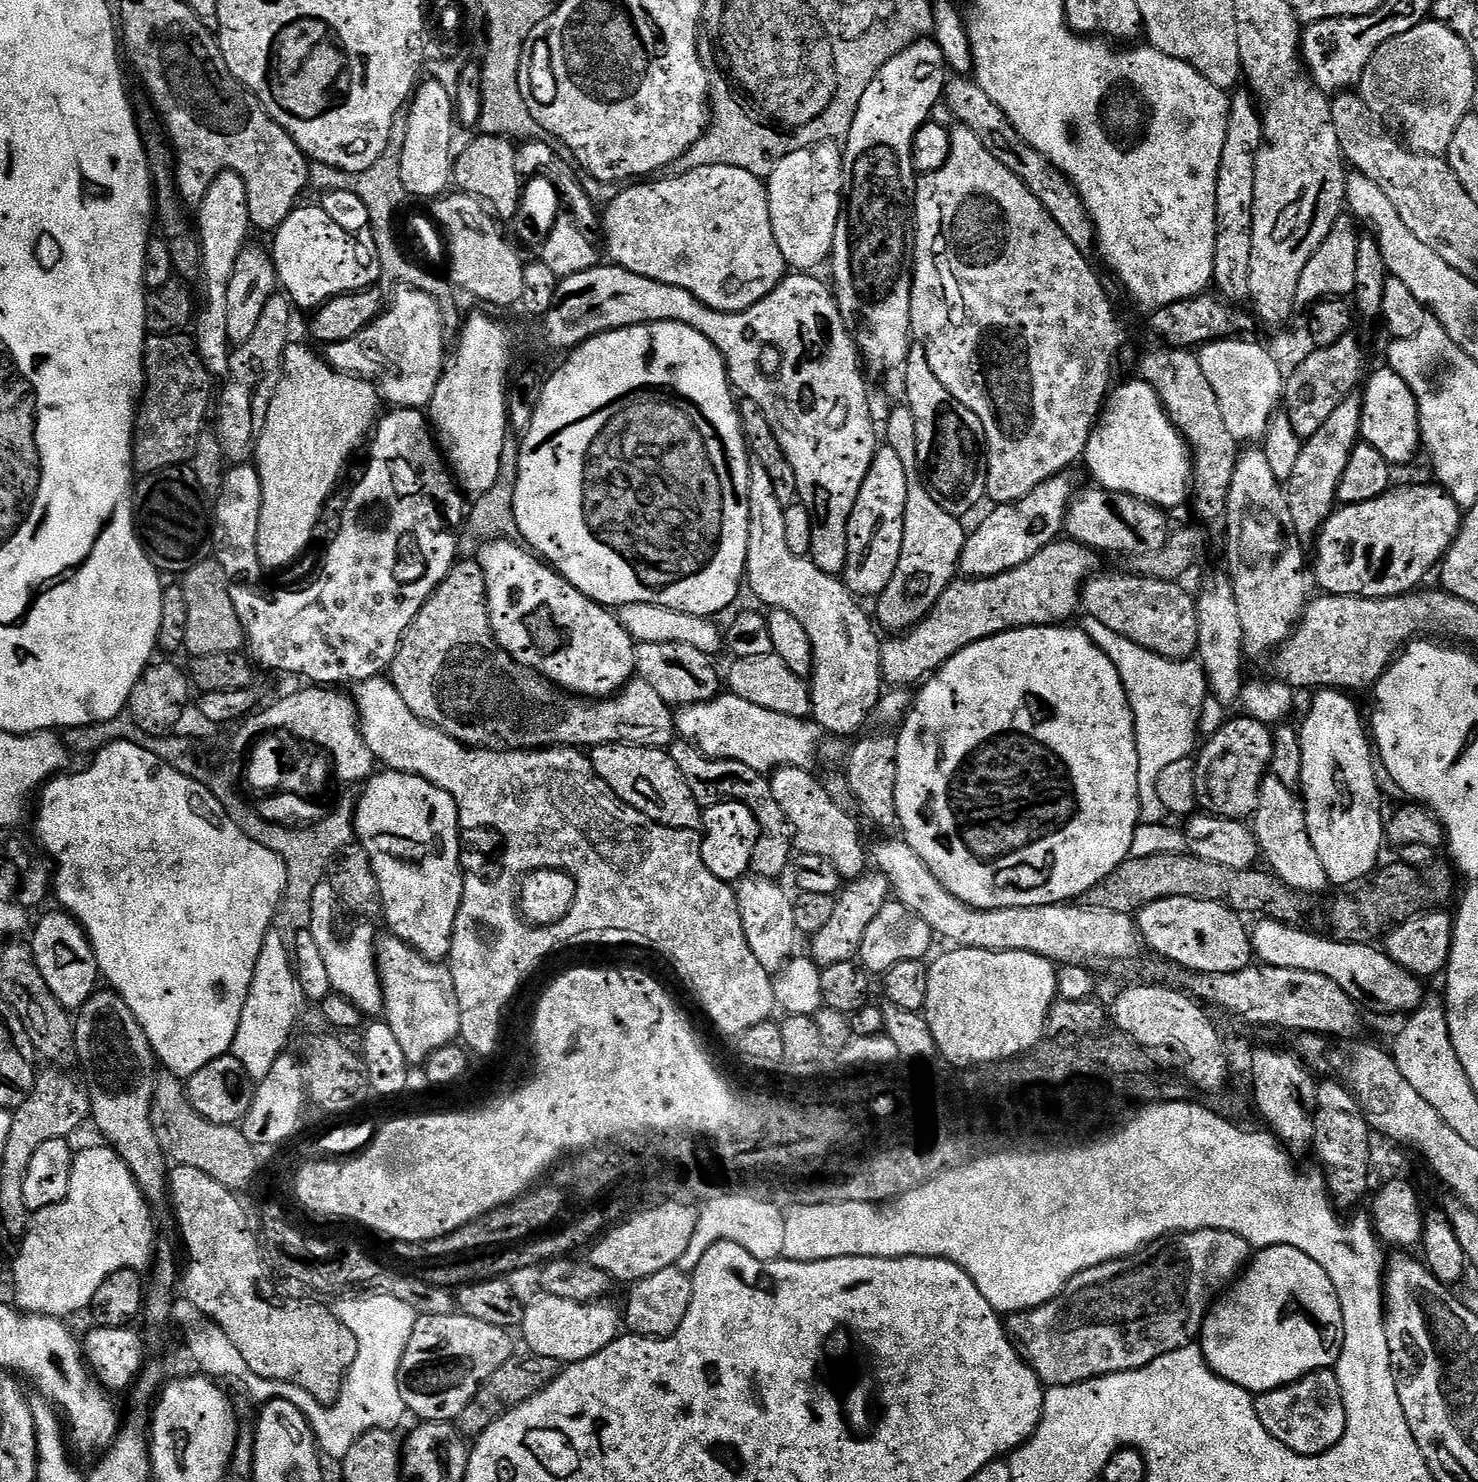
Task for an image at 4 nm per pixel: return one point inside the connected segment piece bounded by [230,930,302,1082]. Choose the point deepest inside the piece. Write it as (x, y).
(273, 1004)

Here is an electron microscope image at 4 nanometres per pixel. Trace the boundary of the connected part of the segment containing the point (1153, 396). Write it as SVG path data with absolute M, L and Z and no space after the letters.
M1143 378L1135 379L1109 395L1096 427L1092 429L1092 437L1084 447L1082 460L1088 463L1088 470L1096 479L1093 481L1105 492L1130 494L1159 508L1173 510L1190 500L1192 449L1188 447L1184 435L1172 424L1156 391Z

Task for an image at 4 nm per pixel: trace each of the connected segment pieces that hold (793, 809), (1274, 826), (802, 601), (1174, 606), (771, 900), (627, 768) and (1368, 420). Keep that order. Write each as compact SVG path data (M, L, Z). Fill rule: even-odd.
M780 768L770 778L774 798L778 806L782 806L782 814L786 814L792 827L795 851L829 861L845 881L860 879L865 875L867 866L864 842L856 818L835 806L821 779L812 775L807 768Z
M1273 774L1266 776L1260 787L1260 806L1250 827L1256 835L1261 857L1265 861L1268 859L1267 867L1282 878L1286 886L1305 894L1324 892L1330 888L1326 870L1314 851L1314 842L1310 842L1303 799L1295 791L1287 789Z
M753 459L751 461L752 465L752 481L750 482L750 542L748 543L748 557L746 558L746 566L744 567L745 573L746 573L746 584L748 587L748 584L750 587L752 587L752 592L754 595L757 596L758 599L761 600L762 603L765 604L766 607L768 607L768 610L786 610L786 614L794 614L794 618L798 618L798 622L802 622L802 626L806 626L806 634L810 634L810 642L812 643L812 660L814 663L814 673L812 674L810 678L810 691L812 694L812 715L811 719L815 721L815 723L819 724L821 728L824 729L825 733L831 734L832 732L836 736L852 736L855 734L856 731L859 730L860 727L863 726L864 723L867 722L869 719L870 721L873 719L876 705L879 704L880 698L882 695L882 687L880 688L880 684L882 685L882 673L880 670L880 645L882 643L881 637L876 637L877 629L874 627L873 621L870 619L868 621L868 616L866 613L863 612L862 609L860 609L861 601L857 599L857 597L853 596L852 592L849 590L847 584L844 583L843 579L837 578L835 576L827 576L822 570L818 570L818 566L812 559L810 559L808 556L796 556L794 553L790 550L790 545L786 542L786 514L784 513L785 505L782 502L778 502L778 494L774 494L774 482L770 478L770 474L766 474L766 466L762 466L762 462L758 462L757 460Z
M1131 574L1132 576L1100 576L1089 579L1082 593L1082 608L1087 615L1098 618L1102 626L1130 638L1138 646L1171 660L1191 660L1197 655L1200 646L1200 623L1196 609L1197 597L1192 596L1180 582L1153 580L1150 576Z
M745 878L739 881L735 889L746 940L750 942L750 948L754 950L758 962L762 962L762 966L770 974L779 973L788 964L798 938L796 904L776 884L779 883L772 878Z
M598 744L591 749L590 759L598 778L610 786L612 793L623 804L646 814L654 822L667 828L699 829L702 824L702 809L694 798L682 770L672 761L671 755L660 746L640 744ZM652 747L652 748L648 748Z
M1381 366L1373 376L1371 373L1362 392L1364 406L1360 435L1363 443L1374 446L1374 450L1378 450L1378 454L1382 454L1382 458L1386 458L1393 466L1410 463L1415 458L1416 451L1421 451L1422 448L1420 407L1414 390L1410 390L1410 386L1402 382L1393 368Z

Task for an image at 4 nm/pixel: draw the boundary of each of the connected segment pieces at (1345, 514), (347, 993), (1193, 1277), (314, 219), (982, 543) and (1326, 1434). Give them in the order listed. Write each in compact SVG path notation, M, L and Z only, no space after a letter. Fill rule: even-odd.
M1408 484L1405 488L1396 486L1376 500L1337 507L1320 529L1320 535L1314 544L1315 587L1317 584L1319 591L1329 596L1361 596L1375 600L1406 596L1419 589L1423 585L1420 583L1427 578L1428 571L1432 567L1435 569L1448 555L1462 525L1462 509L1456 505L1454 498L1450 498L1447 490L1432 484Z
M320 906L312 909L312 926L314 942L318 942L318 950L322 950L322 959L326 962L326 970L330 973L332 991L335 995L344 996L354 1006L358 1006L361 1014L368 1018L376 1018L384 1011L384 991L380 985L380 971L376 965L376 946L378 935L371 923L357 923L357 928L345 940L339 940L332 933L332 914Z
M1220 1229L1173 1234L1155 1246L1137 1252L1134 1258L1099 1264L1097 1268L1079 1272L1049 1304L1009 1315L1006 1320L1008 1334L1020 1357L1048 1388L1069 1388L1098 1376L1148 1368L1160 1356L1182 1350L1203 1333L1209 1308L1243 1273L1253 1252L1254 1248L1246 1238Z
M296 207L271 237L276 278L293 305L315 310L336 296L373 287L382 273L375 242L351 236L324 208L304 207Z
M1061 474L1037 486L1026 498L1015 500L1013 504L993 507L993 512L981 522L980 529L965 539L959 575L973 580L985 580L1025 564L1046 545L1053 544L1065 531L1068 508L1073 499L1072 480L1068 474Z
M1332 1370L1312 1372L1311 1375L1304 1376L1303 1379L1288 1384L1285 1388L1261 1392L1255 1397L1255 1402L1256 1413L1262 1426L1266 1426L1268 1433L1278 1438L1282 1446L1286 1446L1292 1452L1297 1452L1299 1456L1321 1456L1323 1452L1328 1452L1334 1446L1338 1446L1348 1429L1348 1415L1346 1414L1348 1404L1342 1398L1340 1379Z

